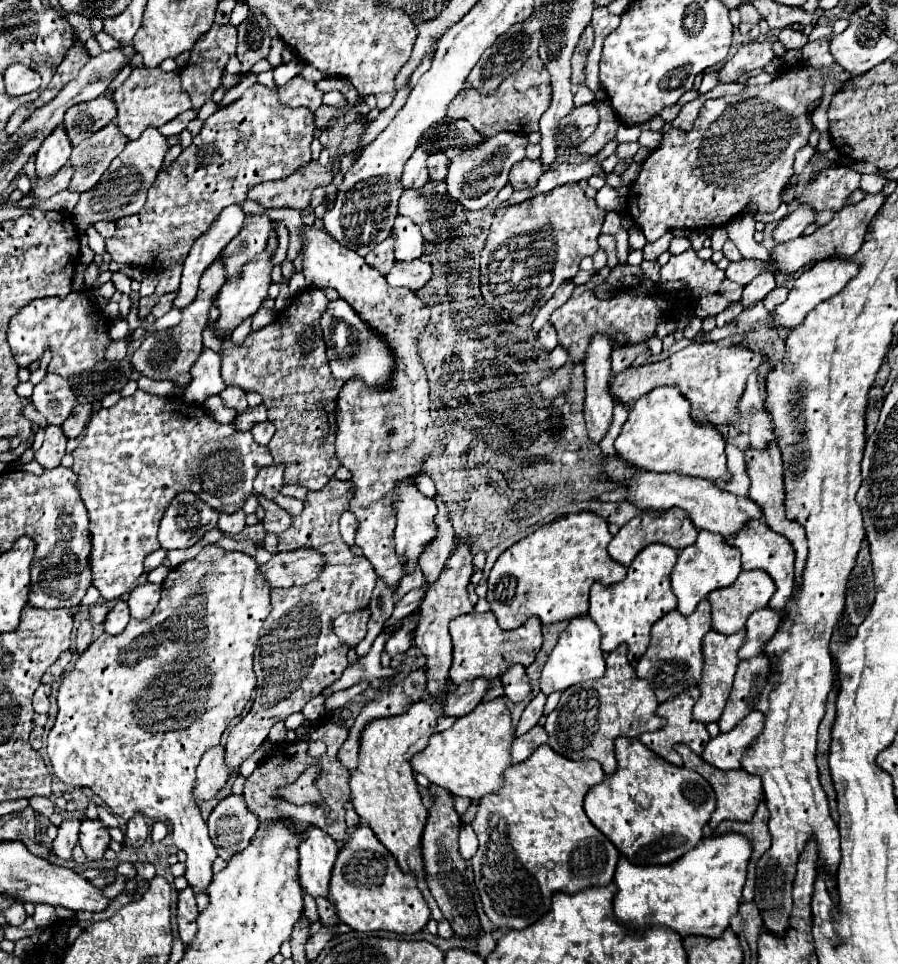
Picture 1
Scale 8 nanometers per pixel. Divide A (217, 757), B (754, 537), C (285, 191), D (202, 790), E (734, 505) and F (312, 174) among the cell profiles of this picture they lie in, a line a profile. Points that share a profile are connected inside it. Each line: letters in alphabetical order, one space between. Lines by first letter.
A D
B
C F
E

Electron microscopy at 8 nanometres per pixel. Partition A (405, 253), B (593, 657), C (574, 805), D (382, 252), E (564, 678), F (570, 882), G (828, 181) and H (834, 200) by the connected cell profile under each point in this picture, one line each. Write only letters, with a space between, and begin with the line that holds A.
A
B E
C F
D
G H

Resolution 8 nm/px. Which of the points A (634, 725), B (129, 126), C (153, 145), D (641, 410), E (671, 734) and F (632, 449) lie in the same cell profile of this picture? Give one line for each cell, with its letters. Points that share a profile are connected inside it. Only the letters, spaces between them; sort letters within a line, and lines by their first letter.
A
B
C
D F
E

